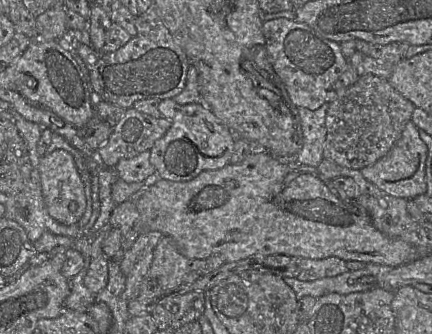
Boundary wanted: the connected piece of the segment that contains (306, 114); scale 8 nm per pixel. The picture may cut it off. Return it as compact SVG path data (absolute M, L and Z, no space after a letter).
M325 103L317 110L298 108L303 131L303 146L296 155L296 162L299 164L317 168L324 159L326 116L329 106L329 103Z

